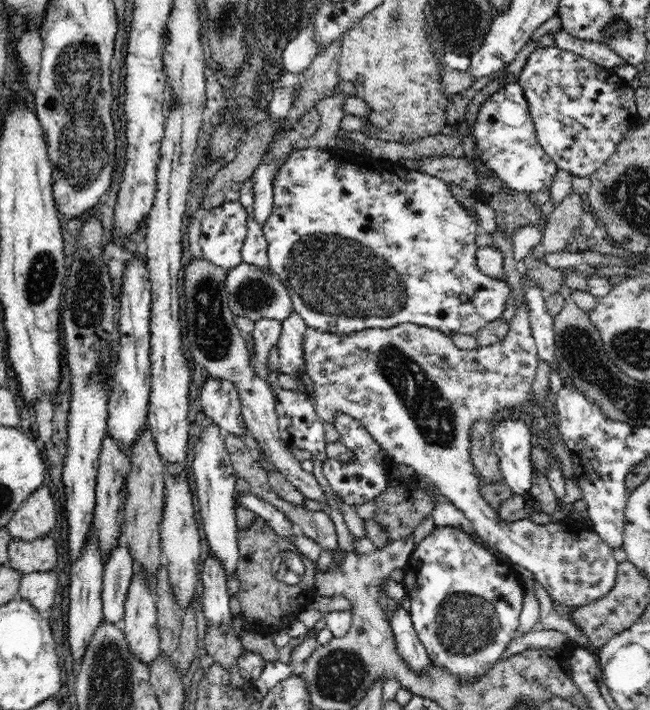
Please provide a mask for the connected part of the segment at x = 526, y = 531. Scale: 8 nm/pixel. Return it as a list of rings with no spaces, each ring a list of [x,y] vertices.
[[[528,302],[523,304],[513,319],[509,322],[509,331],[506,336],[499,342],[492,346],[478,347],[472,350],[460,350],[451,339],[451,335],[444,334],[439,330],[428,328],[427,326],[418,326],[413,322],[400,322],[392,328],[368,328],[368,330],[360,330],[360,332],[352,332],[352,334],[332,334],[331,332],[322,332],[315,328],[306,326],[304,332],[304,363],[306,363],[306,373],[310,376],[315,386],[315,403],[314,410],[318,413],[318,417],[323,422],[333,422],[338,413],[346,413],[352,418],[360,421],[364,428],[372,435],[372,438],[381,446],[382,450],[393,463],[406,464],[412,466],[418,476],[427,478],[428,481],[437,488],[437,492],[446,500],[453,504],[455,508],[462,511],[464,516],[472,522],[472,527],[476,531],[476,535],[490,547],[502,553],[506,558],[510,558],[512,564],[520,565],[522,568],[532,572],[535,580],[546,589],[546,592],[551,596],[551,599],[566,606],[580,607],[594,600],[604,598],[612,588],[616,585],[618,562],[614,558],[614,550],[610,547],[598,534],[596,534],[590,525],[586,525],[582,521],[571,520],[557,523],[549,523],[546,525],[536,525],[529,519],[518,520],[515,522],[506,522],[501,520],[496,510],[493,510],[488,502],[484,499],[484,495],[480,493],[480,480],[478,480],[474,465],[470,460],[470,428],[476,420],[486,420],[489,422],[497,421],[500,417],[508,415],[500,415],[500,412],[510,412],[514,408],[526,404],[533,398],[532,382],[536,376],[536,366],[538,366],[539,356],[537,355],[536,341],[532,334],[532,327],[530,326]]]

